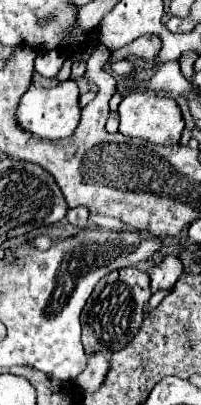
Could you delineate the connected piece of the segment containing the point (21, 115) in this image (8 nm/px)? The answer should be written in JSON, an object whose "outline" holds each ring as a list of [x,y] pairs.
{"outline":[[[67,79],[61,81],[57,87],[53,89],[43,89],[43,87],[35,87],[31,85],[27,89],[27,93],[21,97],[19,101],[19,109],[17,109],[17,119],[19,125],[27,131],[31,131],[37,137],[43,139],[63,139],[67,135],[71,135],[79,123],[79,87],[77,81]]]}

